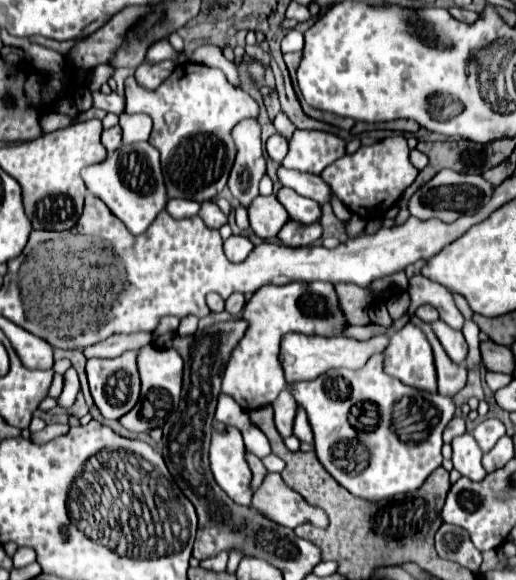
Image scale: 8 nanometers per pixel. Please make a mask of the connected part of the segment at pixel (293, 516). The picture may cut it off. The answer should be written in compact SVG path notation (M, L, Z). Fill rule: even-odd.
M280 474L266 476L266 480L262 482L262 486L254 492L252 506L258 508L268 520L274 520L274 524L282 524L284 528L292 528L294 530L298 524L304 524L304 522L310 522L310 524L316 524L316 526L326 526L326 514L320 508L310 506L298 492L294 492L292 488L288 488L282 482Z

